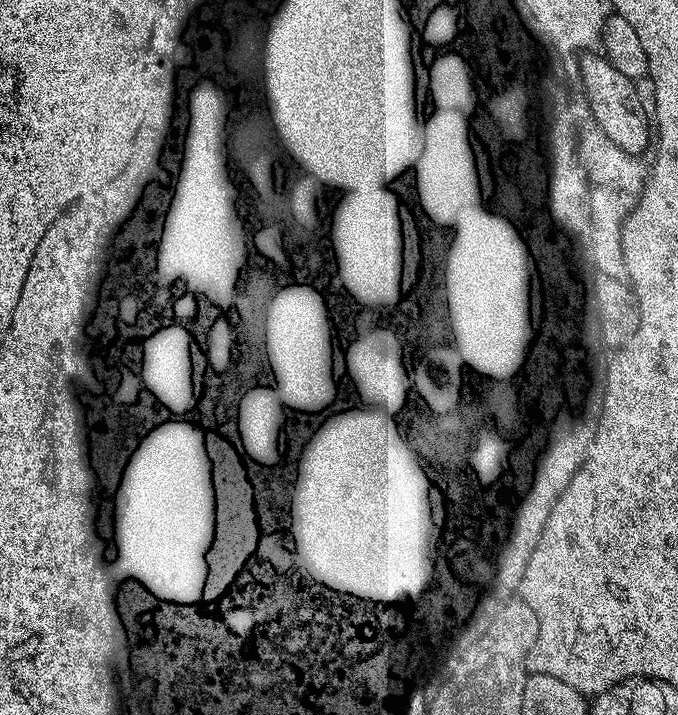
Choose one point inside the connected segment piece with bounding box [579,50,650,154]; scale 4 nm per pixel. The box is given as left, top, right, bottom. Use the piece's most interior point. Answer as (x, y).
(609, 93)

